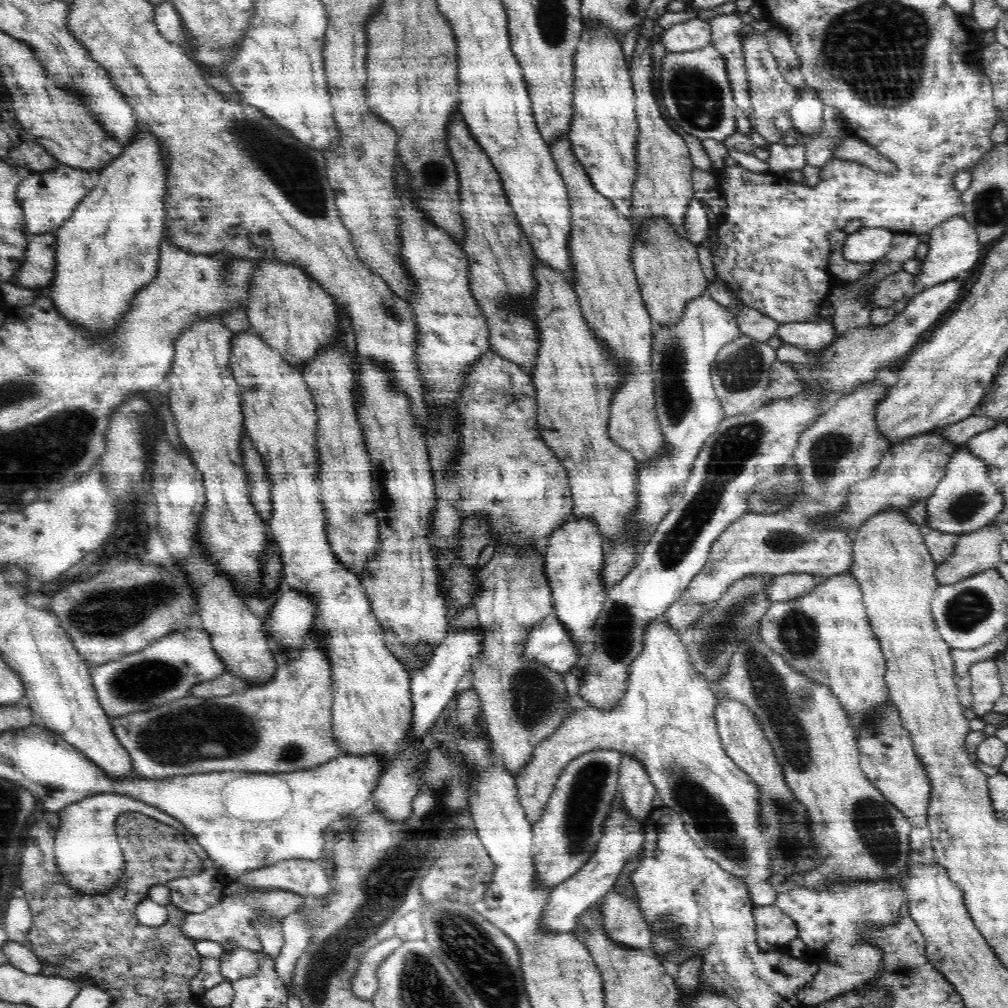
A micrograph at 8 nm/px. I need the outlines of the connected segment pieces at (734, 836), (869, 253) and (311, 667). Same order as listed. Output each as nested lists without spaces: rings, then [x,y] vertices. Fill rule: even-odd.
[[[656,618],[644,628],[644,648],[632,664],[628,664],[628,689],[624,699],[612,709],[596,709],[583,706],[568,716],[557,728],[557,732],[536,746],[534,755],[524,768],[515,775],[516,788],[528,823],[541,820],[556,781],[564,767],[577,756],[596,750],[616,750],[624,755],[634,755],[644,765],[650,780],[658,791],[659,805],[680,814],[686,832],[702,849],[702,852],[720,865],[728,874],[741,878],[747,886],[755,906],[774,905],[778,896],[776,889],[768,883],[772,876],[770,847],[764,837],[763,813],[760,805],[758,785],[748,778],[724,751],[715,718],[719,703],[706,678],[694,671],[682,636],[663,619]]]
[[[863,228],[847,236],[841,249],[843,258],[847,262],[862,263],[882,260],[890,250],[895,235],[888,228]]]
[[[316,633],[310,640],[307,647],[298,649],[295,659],[280,664],[275,676],[260,687],[213,699],[188,695],[155,710],[110,719],[120,745],[130,755],[136,776],[163,779],[214,771],[285,773],[313,769],[343,755],[332,728],[334,695],[330,659],[322,643],[316,641]]]

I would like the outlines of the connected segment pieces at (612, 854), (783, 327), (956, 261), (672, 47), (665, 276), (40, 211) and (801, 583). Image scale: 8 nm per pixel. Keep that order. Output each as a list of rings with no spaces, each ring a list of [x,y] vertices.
[[[617,796],[610,816],[603,823],[602,836],[597,844],[596,852],[578,872],[553,888],[550,900],[544,907],[542,925],[552,933],[574,932],[579,916],[590,905],[600,902],[601,898],[613,888],[626,860],[636,854],[641,854],[643,844],[643,823],[640,823],[636,818],[631,818],[625,812],[621,806],[620,796]]]
[[[818,319],[817,321],[780,324],[774,336],[808,353],[819,353],[834,342],[836,333],[832,320]]]
[[[951,216],[948,221],[938,224],[929,236],[928,255],[922,262],[922,272],[915,276],[916,288],[912,296],[916,296],[920,290],[946,282],[959,273],[970,271],[976,266],[976,262],[978,263],[978,258],[981,258],[978,252],[981,245],[978,241],[978,233],[964,216]]]
[[[696,17],[666,29],[662,33],[661,43],[667,52],[690,52],[708,45],[710,36],[708,22]]]
[[[650,218],[646,230],[634,237],[631,252],[632,267],[652,322],[660,328],[676,326],[687,302],[700,296],[708,286],[696,245],[681,238],[668,218]]]
[[[62,163],[45,173],[30,172],[17,188],[17,197],[26,220],[26,234],[57,232],[71,218],[84,197],[92,192],[98,179],[99,173],[96,171],[84,171]]]
[[[807,573],[776,575],[766,586],[766,595],[770,602],[784,602],[784,600],[798,600],[816,588],[816,575]]]

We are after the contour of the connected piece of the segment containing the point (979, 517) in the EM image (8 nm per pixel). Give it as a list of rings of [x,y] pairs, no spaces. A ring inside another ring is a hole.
[[[966,448],[957,450],[947,464],[944,478],[927,500],[925,530],[961,535],[984,528],[996,518],[1004,506],[1001,490],[990,479],[988,466],[983,460]]]

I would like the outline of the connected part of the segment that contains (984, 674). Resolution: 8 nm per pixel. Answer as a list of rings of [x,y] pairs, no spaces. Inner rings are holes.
[[[985,658],[970,666],[971,692],[977,717],[993,714],[996,702],[1003,694],[1003,687],[999,680],[999,671],[995,659]]]

